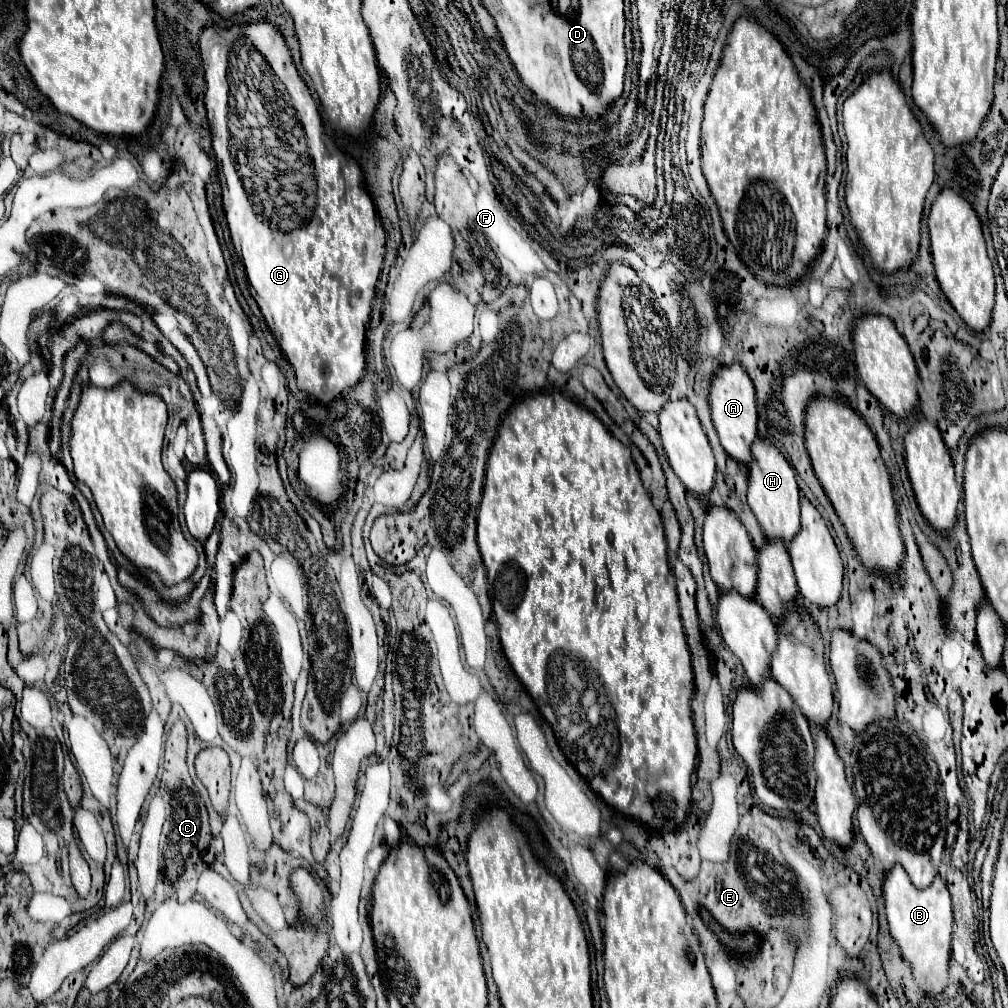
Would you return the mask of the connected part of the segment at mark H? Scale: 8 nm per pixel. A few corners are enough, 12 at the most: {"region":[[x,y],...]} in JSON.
{"region":[[768,441],[752,445],[748,503],[766,539],[800,531],[794,469]]}

